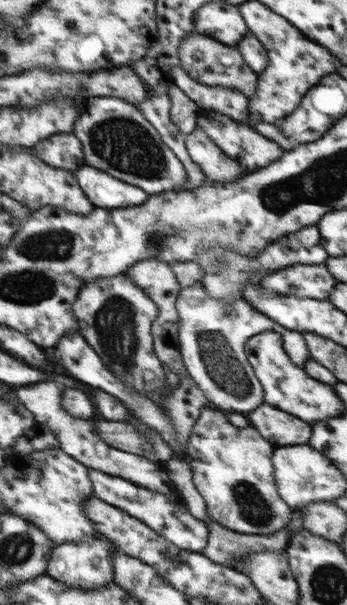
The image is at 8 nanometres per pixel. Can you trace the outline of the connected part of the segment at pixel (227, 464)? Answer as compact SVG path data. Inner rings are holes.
M207 406L202 410L201 417L190 432L185 448L189 452L189 458L192 459L190 467L194 486L206 502L208 516L215 522L239 534L270 536L280 532L292 521L291 506L278 496L276 468L273 466L272 456L275 452L274 446L269 440L262 438L255 428L236 428L228 422L224 412Z

